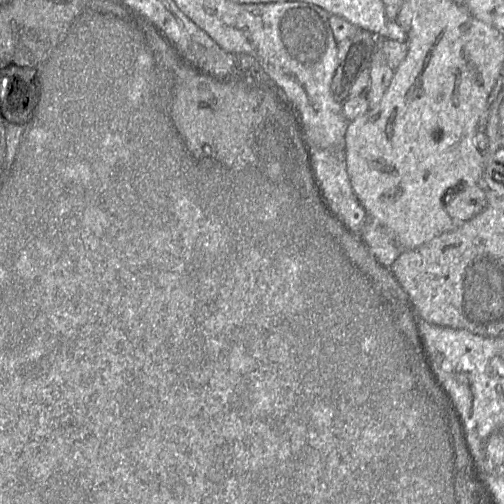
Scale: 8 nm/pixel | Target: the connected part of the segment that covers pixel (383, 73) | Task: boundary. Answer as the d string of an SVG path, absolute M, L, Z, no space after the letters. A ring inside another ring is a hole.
M376 36L376 44L370 65L371 86L366 96L369 103L369 109L376 107L380 103L395 71L387 64L385 56L381 50L379 39L380 37Z

